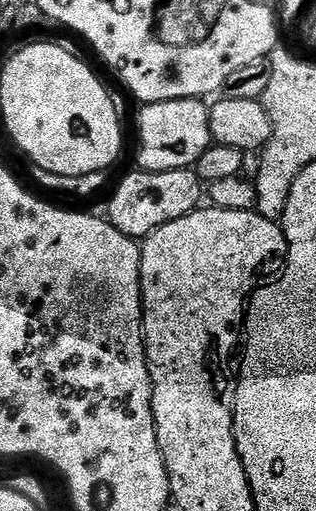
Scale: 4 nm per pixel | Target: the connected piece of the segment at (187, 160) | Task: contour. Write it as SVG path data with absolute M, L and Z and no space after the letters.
M181 97L175 101L151 101L138 113L138 161L147 173L189 169L212 144L210 111L205 100Z

